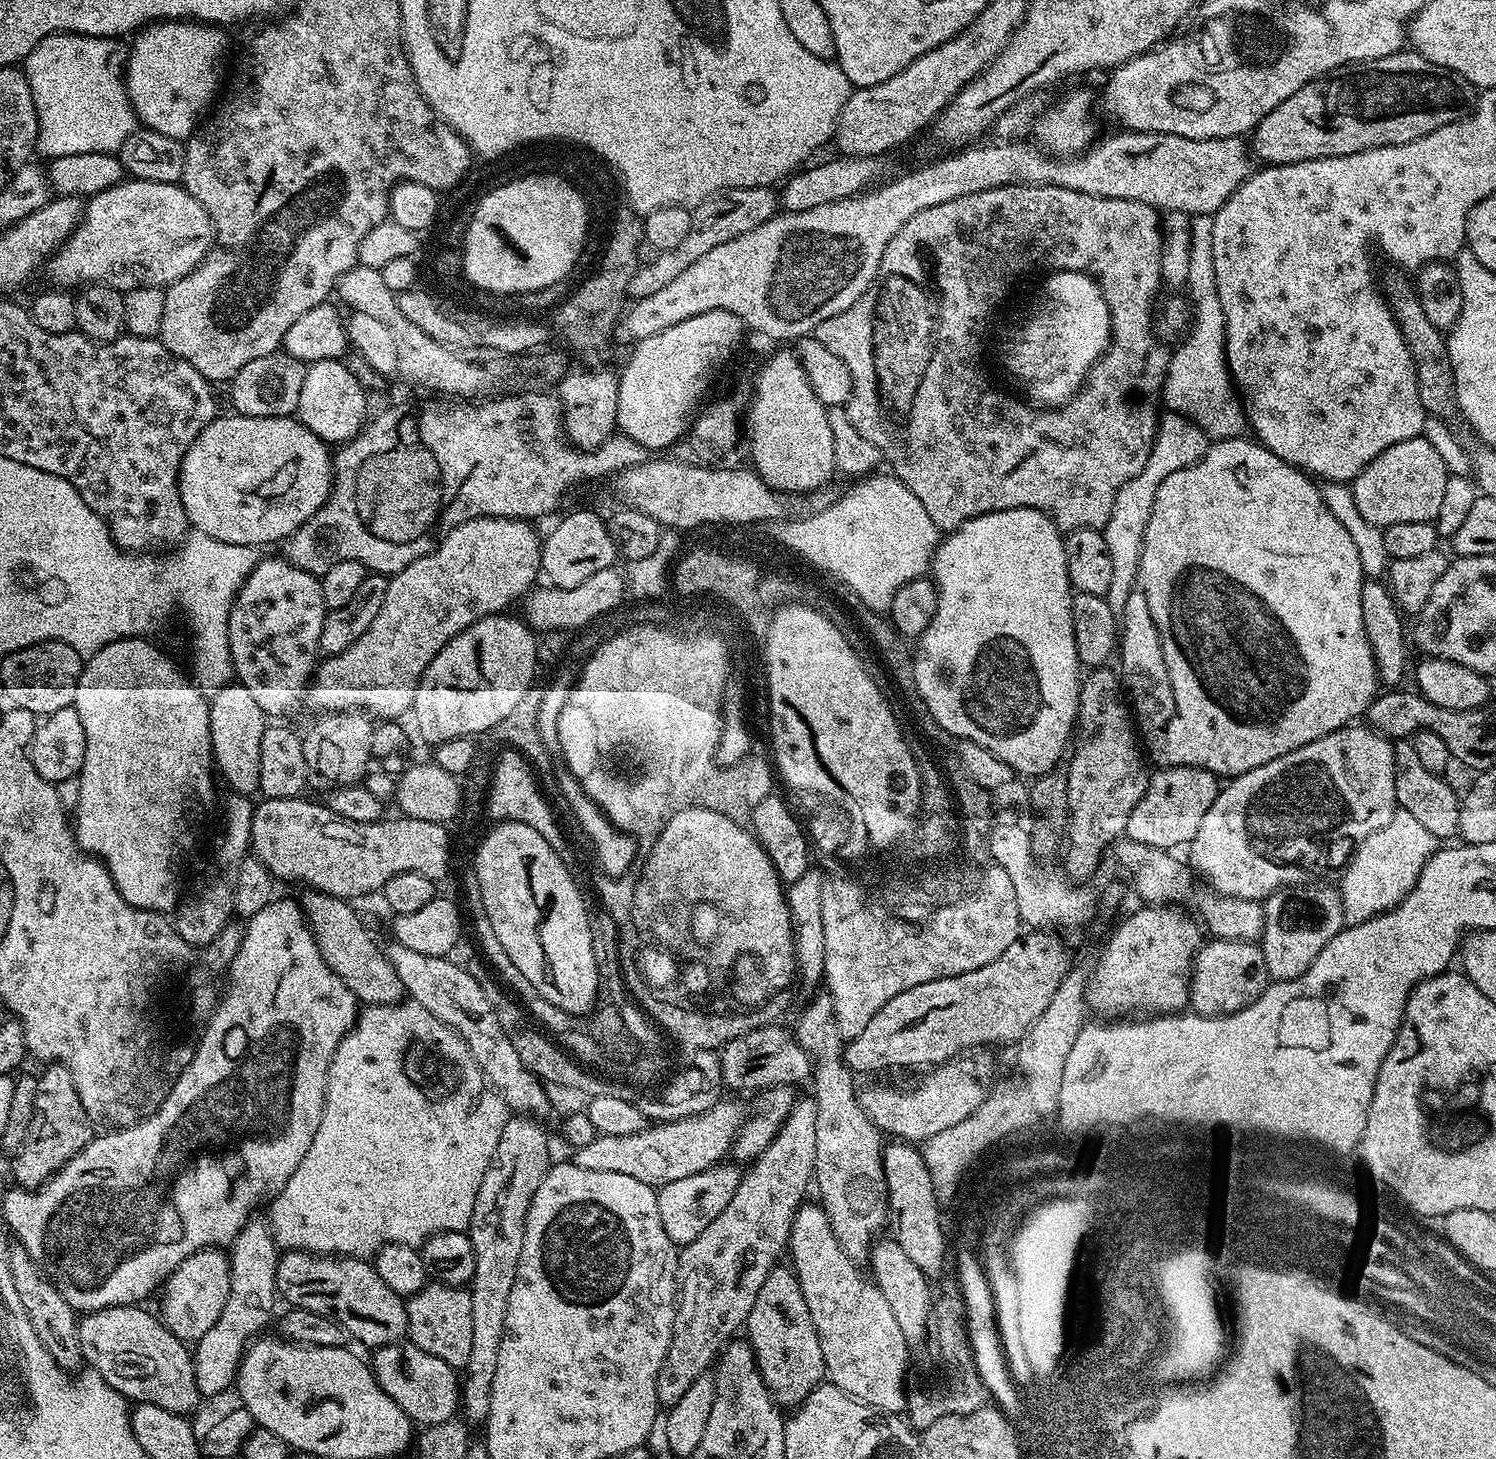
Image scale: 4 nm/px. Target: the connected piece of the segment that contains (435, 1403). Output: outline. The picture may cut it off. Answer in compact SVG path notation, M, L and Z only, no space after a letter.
M397 1342L371 1353L370 1367L378 1386L402 1406L402 1410L417 1425L441 1424L453 1419L462 1404L462 1384L457 1369L451 1368L442 1358L426 1354L417 1344Z

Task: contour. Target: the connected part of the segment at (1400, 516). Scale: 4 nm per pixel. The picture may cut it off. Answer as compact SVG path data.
M1421 434L1390 446L1390 450L1382 450L1382 454L1378 454L1378 458L1374 458L1374 462L1366 465L1350 482L1350 495L1354 498L1358 514L1381 530L1395 526L1398 522L1434 522L1446 494L1449 475L1449 464L1444 461L1436 445L1428 441L1427 435Z

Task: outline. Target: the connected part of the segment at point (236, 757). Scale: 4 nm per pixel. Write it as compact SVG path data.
M238 682L222 686L222 690L211 693L208 706L210 718L210 742L214 768L236 794L255 793L260 786L258 762L262 762L262 734L266 717L262 706L252 697L250 690Z

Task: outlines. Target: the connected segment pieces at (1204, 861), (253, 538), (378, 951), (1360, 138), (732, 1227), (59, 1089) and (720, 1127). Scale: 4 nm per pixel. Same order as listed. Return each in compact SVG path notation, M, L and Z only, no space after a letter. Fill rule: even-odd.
M1345 726L1337 732L1326 734L1290 754L1282 754L1282 758L1274 758L1274 762L1266 762L1262 766L1254 766L1254 770L1246 770L1246 774L1231 777L1221 787L1220 793L1214 798L1214 806L1206 810L1206 818L1202 818L1202 826L1198 826L1198 834L1194 834L1190 851L1192 860L1190 867L1197 877L1212 891L1220 893L1221 896L1237 896L1247 900L1263 901L1281 888L1291 885L1300 876L1300 872L1312 872L1320 868L1328 860L1331 854L1332 840L1352 840L1359 842L1365 840L1374 830L1386 826L1390 818L1398 810L1396 803L1396 749L1393 741L1387 736L1379 734L1371 727L1356 728L1357 726Z
M217 415L180 463L182 506L193 529L234 546L283 541L328 501L333 453L292 416Z
M304 890L301 891L301 896L298 896L298 903L300 905L300 909L304 911L304 919L308 921L308 927L312 930L312 936L316 939L316 945L318 946L318 950L322 954L322 958L324 959L324 964L326 966L330 966L330 970L334 970L334 974L338 974L339 976L344 977L344 981L348 983L348 989L354 993L357 1001L361 1005L394 1005L401 1003L406 996L404 987L402 986L402 980L398 977L397 971L394 970L394 966L389 962L388 957L386 955L385 949L383 947L376 948L376 940L374 937L368 933L368 928L366 925L360 921L360 916L355 912L351 907L353 906L349 901L343 900L342 898L338 898L337 896L331 896L330 894L326 894L325 892L317 892L315 890ZM344 952L352 952L352 965L349 966L348 972L344 969Z
M1401 50L1390 54L1386 58L1368 60L1364 64L1354 64L1327 76L1320 76L1318 79L1309 82L1306 86L1302 86L1302 90L1298 90L1298 94L1290 94L1290 98L1286 98L1286 102L1282 102L1282 106L1270 110L1270 114L1266 114L1266 118L1262 118L1262 122L1251 133L1250 152L1261 165L1271 166L1273 164L1293 164L1294 162L1306 162L1307 160L1330 158L1331 156L1358 154L1362 150L1370 150L1371 148L1414 142L1414 138L1422 138L1426 134L1430 134L1450 122L1458 122L1459 120L1466 119L1476 109L1477 99L1478 89L1466 78L1462 78L1456 72L1452 72L1448 68L1443 68L1426 58L1422 58L1420 53L1415 50Z
M797 1099L792 1108L789 1109L784 1118L783 1124L776 1132L776 1136L764 1148L761 1156L757 1156L751 1161L749 1172L745 1171L740 1178L738 1190L734 1190L734 1198L730 1198L730 1206L726 1206L726 1210L722 1210L722 1214L718 1214L718 1218L714 1218L714 1222L710 1222L710 1226L706 1226L706 1230L702 1230L702 1234L698 1234L698 1238L694 1238L694 1242L683 1245L679 1249L680 1267L678 1269L678 1299L676 1301L676 1317L674 1318L674 1330L672 1331L672 1348L666 1354L664 1364L660 1367L660 1374L656 1377L656 1393L660 1399L661 1405L671 1405L682 1394L686 1394L686 1390L692 1385L693 1379L701 1375L704 1360L708 1360L712 1356L712 1352L719 1353L725 1347L726 1342L731 1341L737 1335L736 1332L745 1327L750 1314L750 1306L754 1306L754 1298L758 1298L758 1290L762 1290L762 1282L766 1282L766 1278L770 1274L770 1270L777 1267L780 1255L785 1255L788 1248L788 1240L792 1237L792 1223L796 1217L796 1209L800 1207L804 1196L808 1192L808 1184L813 1183L814 1173L816 1170L816 1147L818 1146L818 1134L816 1127L818 1126L818 1106L815 1099L808 1100Z
M52 1062L47 1065L48 1068L44 1073L38 1076L38 1094L34 1094L34 1114L30 1118L30 1126L26 1138L22 1142L19 1152L15 1153L14 1160L16 1165L13 1166L12 1172L16 1175L15 1183L21 1188L35 1190L42 1184L46 1184L55 1172L74 1154L78 1154L88 1144L94 1135L94 1129L91 1128L90 1118L78 1098L78 1090L74 1086L74 1078L66 1066Z
M738 1100L718 1103L698 1115L647 1125L638 1134L597 1135L589 1145L577 1149L572 1160L583 1169L627 1174L646 1185L661 1188L723 1161L726 1152L735 1145L747 1116L747 1109Z

